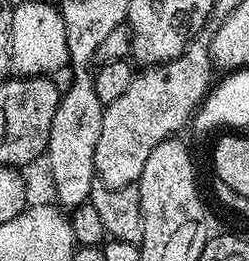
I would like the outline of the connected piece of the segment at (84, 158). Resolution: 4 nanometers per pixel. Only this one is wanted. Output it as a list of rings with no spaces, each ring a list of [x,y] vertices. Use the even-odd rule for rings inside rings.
[[[89,70],[76,72],[70,88],[67,91],[65,88],[61,92],[56,117],[52,117],[52,129],[44,156],[45,162],[50,162],[50,179],[54,182],[54,195],[63,208],[73,209],[87,202],[91,189],[96,185],[94,158],[96,141],[100,141],[103,110],[104,105],[100,97],[96,97],[93,74]]]

